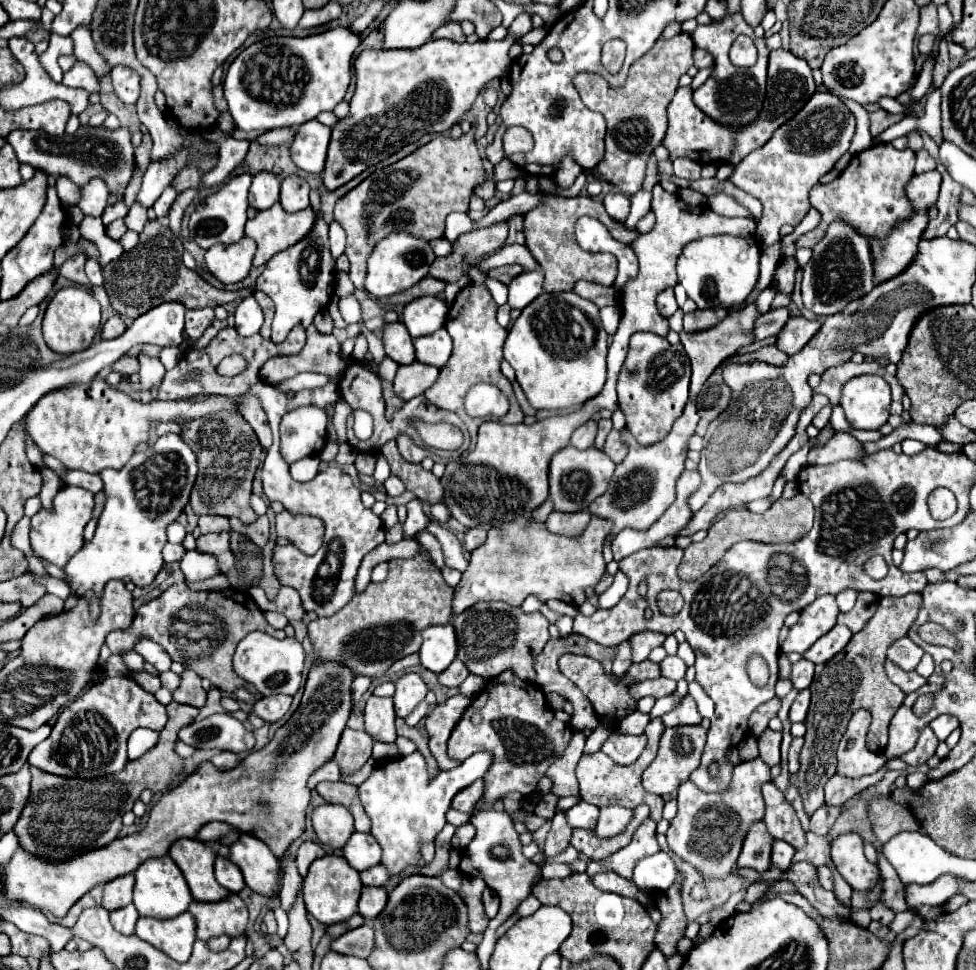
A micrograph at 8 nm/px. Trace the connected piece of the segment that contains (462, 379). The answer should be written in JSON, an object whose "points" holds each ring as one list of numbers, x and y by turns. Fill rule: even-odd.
{"points":[[471,283,459,291,453,307,449,309,449,317,447,317,447,325,445,325,445,329,449,331,449,335,453,339,453,353,451,353,449,361,441,367,437,383,433,383,433,387,429,387,429,391,425,391,425,397,429,403,437,405,441,409,449,409,463,419,471,439,469,452,476,446,479,419,465,415,463,397,469,391,469,387,473,387,475,383,489,381,489,383,497,385,509,397,509,401,511,401,509,423,523,423,523,419,525,419,525,415,515,399,511,381,507,381,499,369,499,363,503,359,503,343,507,339,507,331,497,323,495,313,497,313,497,303,493,301,493,297,487,293,487,289,483,285]]}

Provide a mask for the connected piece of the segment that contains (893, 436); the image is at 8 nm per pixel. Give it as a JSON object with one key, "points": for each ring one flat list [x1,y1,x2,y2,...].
{"points":[[912,423,896,428,891,434,876,442,863,443,862,447,865,454,869,455,883,449,890,449,907,438,929,445,936,445,945,440,934,427]]}

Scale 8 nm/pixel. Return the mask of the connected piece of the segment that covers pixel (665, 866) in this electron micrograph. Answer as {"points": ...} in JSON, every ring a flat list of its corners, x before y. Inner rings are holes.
{"points":[[663,851,647,855,637,861,633,869,633,881,643,891,665,891,677,877,677,867]]}

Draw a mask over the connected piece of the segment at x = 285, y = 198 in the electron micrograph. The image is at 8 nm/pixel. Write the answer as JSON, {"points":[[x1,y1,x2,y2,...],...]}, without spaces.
{"points":[[297,175,285,177,281,183,279,203,287,213,297,213,297,211,309,207,309,185,307,185,307,181,297,177]]}

